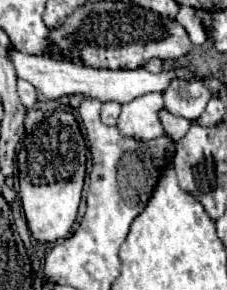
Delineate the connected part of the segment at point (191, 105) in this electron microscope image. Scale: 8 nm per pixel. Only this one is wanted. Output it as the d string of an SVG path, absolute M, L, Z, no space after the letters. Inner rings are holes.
M167 88L167 92L163 94L165 108L167 108L173 116L181 116L181 118L187 118L187 120L197 120L197 118L205 112L205 106L207 106L207 102L171 100L171 98L173 98L173 92L171 92L171 88Z

